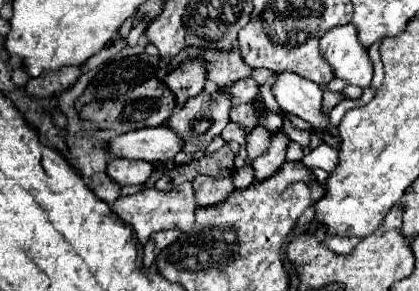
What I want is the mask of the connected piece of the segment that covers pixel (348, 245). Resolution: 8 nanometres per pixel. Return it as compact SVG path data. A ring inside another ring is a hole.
M326 236L326 240L324 240L324 244L326 244L330 250L340 252L340 254L352 252L358 242L360 242L360 240L354 238L354 236L352 236L352 238L350 238L350 236Z

